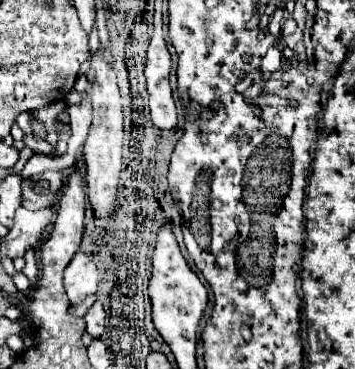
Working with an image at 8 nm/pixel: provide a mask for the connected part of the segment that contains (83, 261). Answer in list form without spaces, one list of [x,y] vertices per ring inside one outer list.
[[[77,252],[65,270],[63,284],[65,284],[65,292],[71,300],[71,304],[81,302],[85,296],[97,292],[97,286],[99,286],[97,266],[91,262],[91,258],[87,254]]]

